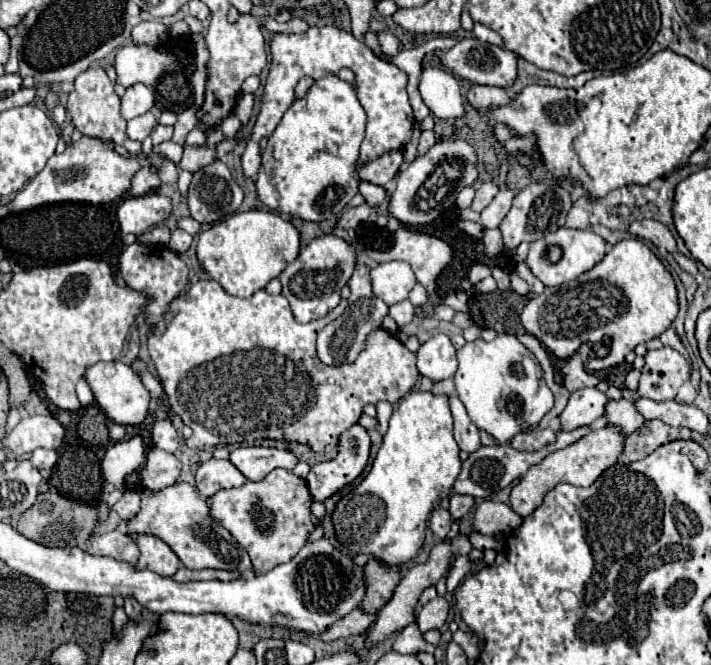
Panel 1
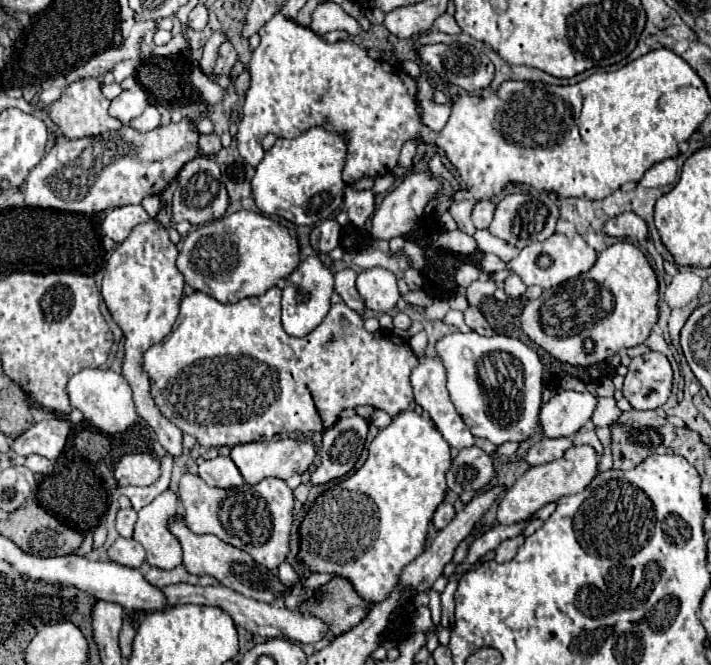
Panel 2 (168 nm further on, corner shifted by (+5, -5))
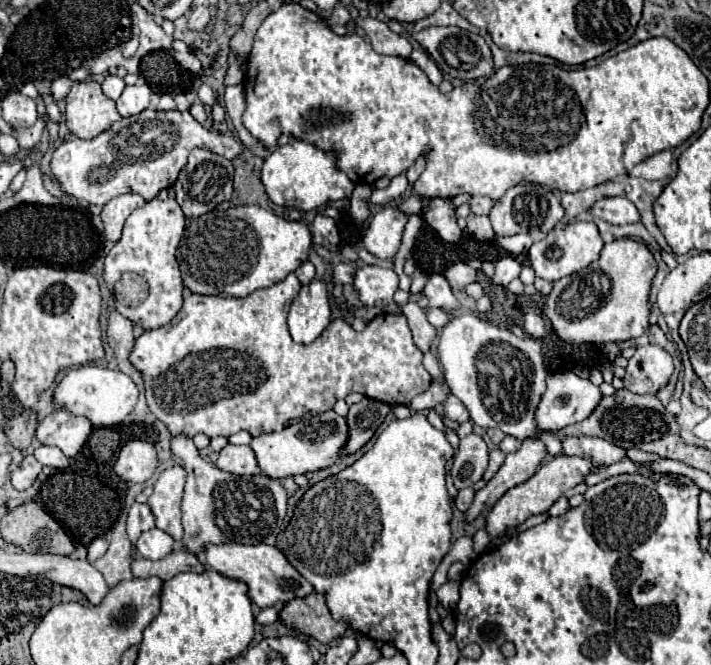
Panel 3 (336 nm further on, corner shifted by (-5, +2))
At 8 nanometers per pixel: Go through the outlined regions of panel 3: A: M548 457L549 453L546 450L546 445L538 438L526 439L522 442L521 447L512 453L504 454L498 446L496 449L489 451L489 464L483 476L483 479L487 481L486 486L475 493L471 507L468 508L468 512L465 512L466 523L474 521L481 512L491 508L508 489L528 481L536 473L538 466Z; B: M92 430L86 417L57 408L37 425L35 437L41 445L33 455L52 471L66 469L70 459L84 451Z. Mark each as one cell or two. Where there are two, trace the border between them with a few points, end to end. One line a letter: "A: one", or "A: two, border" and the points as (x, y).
A: two, border (506, 454), (497, 470), (487, 482)
B: two, border (41, 444), (57, 446), (70, 458)

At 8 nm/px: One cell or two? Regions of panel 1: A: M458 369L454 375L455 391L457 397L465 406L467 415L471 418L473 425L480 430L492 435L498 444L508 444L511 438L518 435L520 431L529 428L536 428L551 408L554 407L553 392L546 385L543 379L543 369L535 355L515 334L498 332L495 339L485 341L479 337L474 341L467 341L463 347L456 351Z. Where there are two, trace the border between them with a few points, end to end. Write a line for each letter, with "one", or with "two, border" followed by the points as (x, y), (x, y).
A: one

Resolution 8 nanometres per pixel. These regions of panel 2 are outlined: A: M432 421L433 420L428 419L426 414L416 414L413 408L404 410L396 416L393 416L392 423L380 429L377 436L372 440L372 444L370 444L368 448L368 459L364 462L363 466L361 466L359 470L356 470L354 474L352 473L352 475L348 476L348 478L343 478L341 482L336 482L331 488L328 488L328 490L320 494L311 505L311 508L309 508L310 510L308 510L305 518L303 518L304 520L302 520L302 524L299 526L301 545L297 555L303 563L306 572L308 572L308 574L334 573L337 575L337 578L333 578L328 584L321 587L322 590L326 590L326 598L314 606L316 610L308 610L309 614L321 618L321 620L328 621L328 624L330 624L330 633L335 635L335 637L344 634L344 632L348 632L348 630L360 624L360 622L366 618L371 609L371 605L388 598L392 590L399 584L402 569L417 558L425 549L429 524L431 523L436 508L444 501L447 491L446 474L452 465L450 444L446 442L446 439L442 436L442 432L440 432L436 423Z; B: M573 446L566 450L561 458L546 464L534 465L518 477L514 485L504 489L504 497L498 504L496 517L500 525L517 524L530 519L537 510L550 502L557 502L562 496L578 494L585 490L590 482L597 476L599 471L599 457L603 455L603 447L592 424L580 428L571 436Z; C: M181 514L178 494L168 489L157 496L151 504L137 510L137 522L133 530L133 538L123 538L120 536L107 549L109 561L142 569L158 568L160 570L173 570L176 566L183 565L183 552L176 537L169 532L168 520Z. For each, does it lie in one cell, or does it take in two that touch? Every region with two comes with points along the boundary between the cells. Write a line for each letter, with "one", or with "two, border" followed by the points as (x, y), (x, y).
A: two, border (337, 576), (344, 576), (355, 591), (371, 604)
B: two, border (573, 445), (589, 444), (599, 456)
C: two, border (132, 539), (135, 539), (143, 547), (145, 565)

